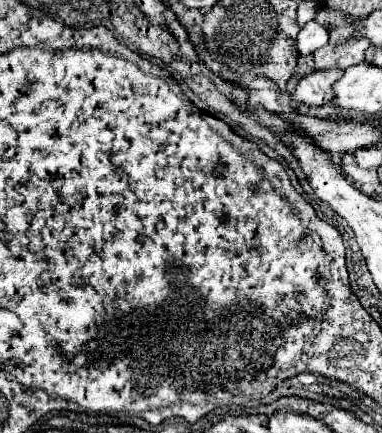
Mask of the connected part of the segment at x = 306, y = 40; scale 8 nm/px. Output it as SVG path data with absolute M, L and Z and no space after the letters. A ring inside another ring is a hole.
M309 21L297 35L297 53L309 55L315 49L323 47L327 43L327 29L325 25L319 25L317 21Z

